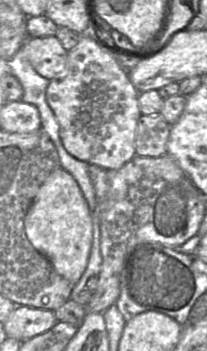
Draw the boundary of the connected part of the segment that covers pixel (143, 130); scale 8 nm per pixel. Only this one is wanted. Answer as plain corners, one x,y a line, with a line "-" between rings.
158,114
142,115
137,122
135,151
143,157
160,157
167,153
170,127

